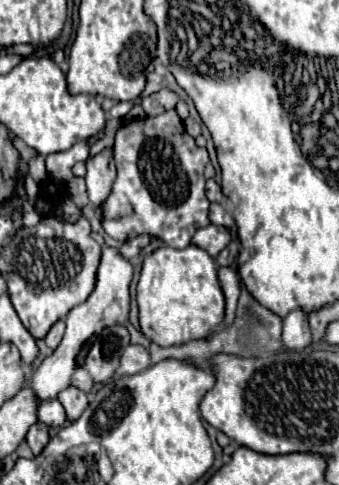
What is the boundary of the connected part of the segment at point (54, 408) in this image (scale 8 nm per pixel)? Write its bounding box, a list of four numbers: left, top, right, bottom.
[38,400,66,428]

